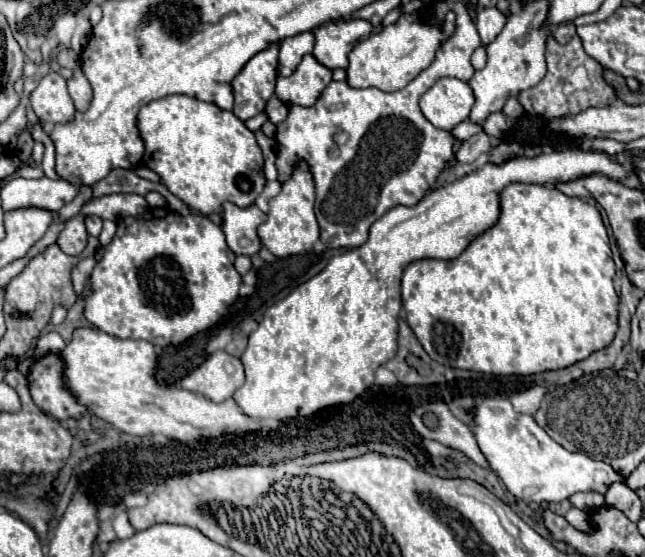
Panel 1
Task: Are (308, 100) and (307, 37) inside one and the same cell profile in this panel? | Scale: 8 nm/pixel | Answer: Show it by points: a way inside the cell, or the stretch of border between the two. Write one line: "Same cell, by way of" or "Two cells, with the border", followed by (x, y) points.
Two cells, with the border (279, 77), (291, 76), (297, 70), (298, 64), (300, 64), (302, 58), (306, 54), (312, 53)

